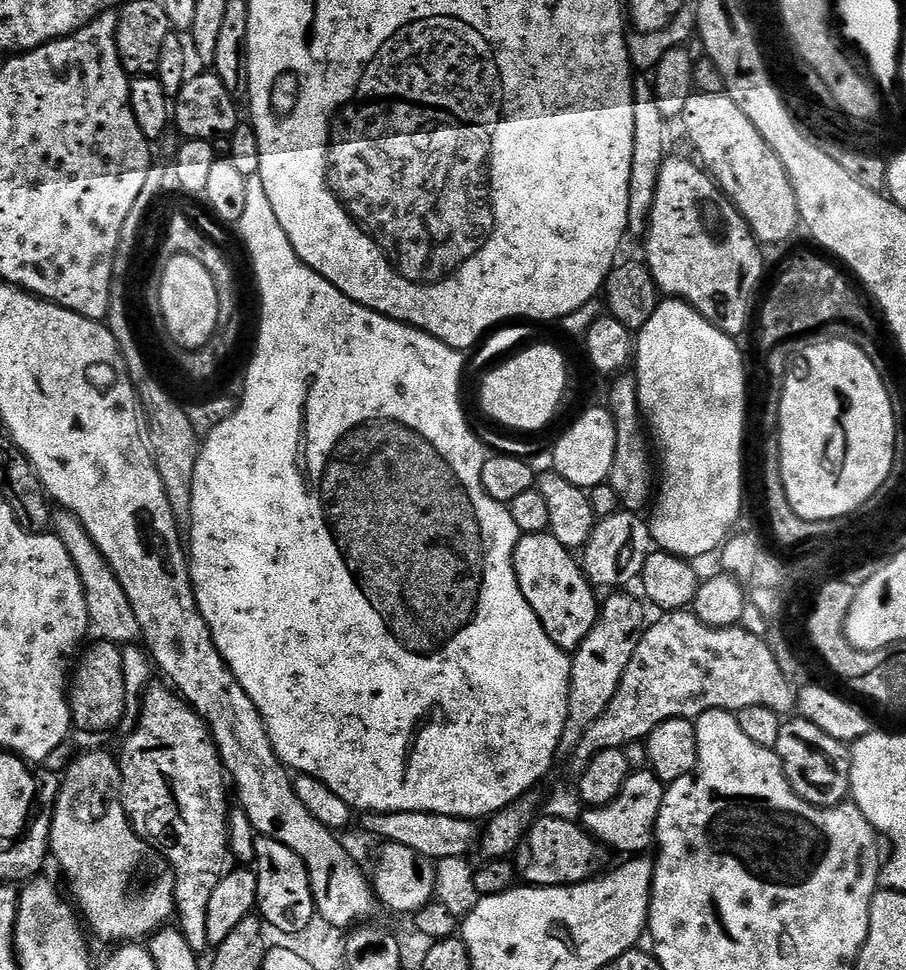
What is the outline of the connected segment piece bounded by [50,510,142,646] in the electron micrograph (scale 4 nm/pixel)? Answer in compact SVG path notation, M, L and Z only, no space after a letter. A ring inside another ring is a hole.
M63 510L53 511L51 531L66 546L66 554L74 558L74 566L78 570L78 578L82 578L82 590L86 594L86 610L88 611L88 623L96 636L108 643L119 646L132 644L141 639L138 614L134 614L134 606L130 606L130 598L126 598L126 590L122 590L122 582L110 570L106 558L98 550L94 538L86 534L86 526L82 526L79 518L73 512Z

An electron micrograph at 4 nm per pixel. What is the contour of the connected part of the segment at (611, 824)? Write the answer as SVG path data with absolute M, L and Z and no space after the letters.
M651 770L629 771L626 782L618 794L618 798L611 800L600 808L588 808L585 811L583 827L589 836L595 838L601 845L613 848L624 854L644 854L654 844L658 814L662 810L666 786Z

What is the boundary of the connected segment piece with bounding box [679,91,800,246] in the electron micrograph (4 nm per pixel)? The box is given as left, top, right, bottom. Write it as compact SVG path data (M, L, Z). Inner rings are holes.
M693 91L692 96L686 101L686 110L682 110L679 123L684 124L684 132L692 143L692 148L697 152L699 163L703 165L709 176L720 186L721 192L731 200L732 205L744 216L744 221L752 229L753 236L761 245L780 244L792 236L792 231L800 224L800 211L794 194L794 186L774 150L762 143L758 130L738 110L735 102L724 92L718 94L702 94Z

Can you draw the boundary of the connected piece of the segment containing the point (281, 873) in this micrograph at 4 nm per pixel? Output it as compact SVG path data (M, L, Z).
M257 835L255 842L254 871L258 878L257 909L265 922L284 932L298 933L316 915L312 887L305 863L294 850L284 846L276 839Z

